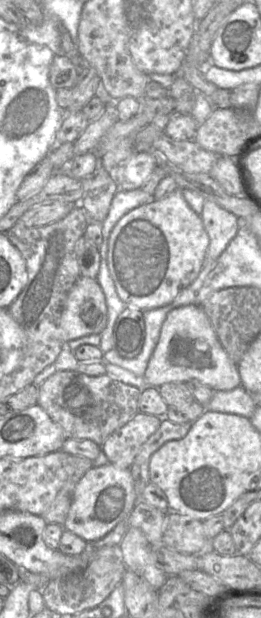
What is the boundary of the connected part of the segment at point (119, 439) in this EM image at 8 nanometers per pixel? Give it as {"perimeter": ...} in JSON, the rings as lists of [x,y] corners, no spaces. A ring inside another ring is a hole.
{"perimeter":[[[138,412],[101,446],[110,463],[130,468],[142,445],[160,427],[161,417]]]}

